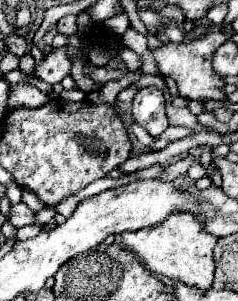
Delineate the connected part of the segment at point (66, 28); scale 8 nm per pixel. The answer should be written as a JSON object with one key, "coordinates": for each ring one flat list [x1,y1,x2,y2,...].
{"coordinates":[[65,16,60,19,60,26,57,26,59,32,71,36,77,33,77,16]]}

